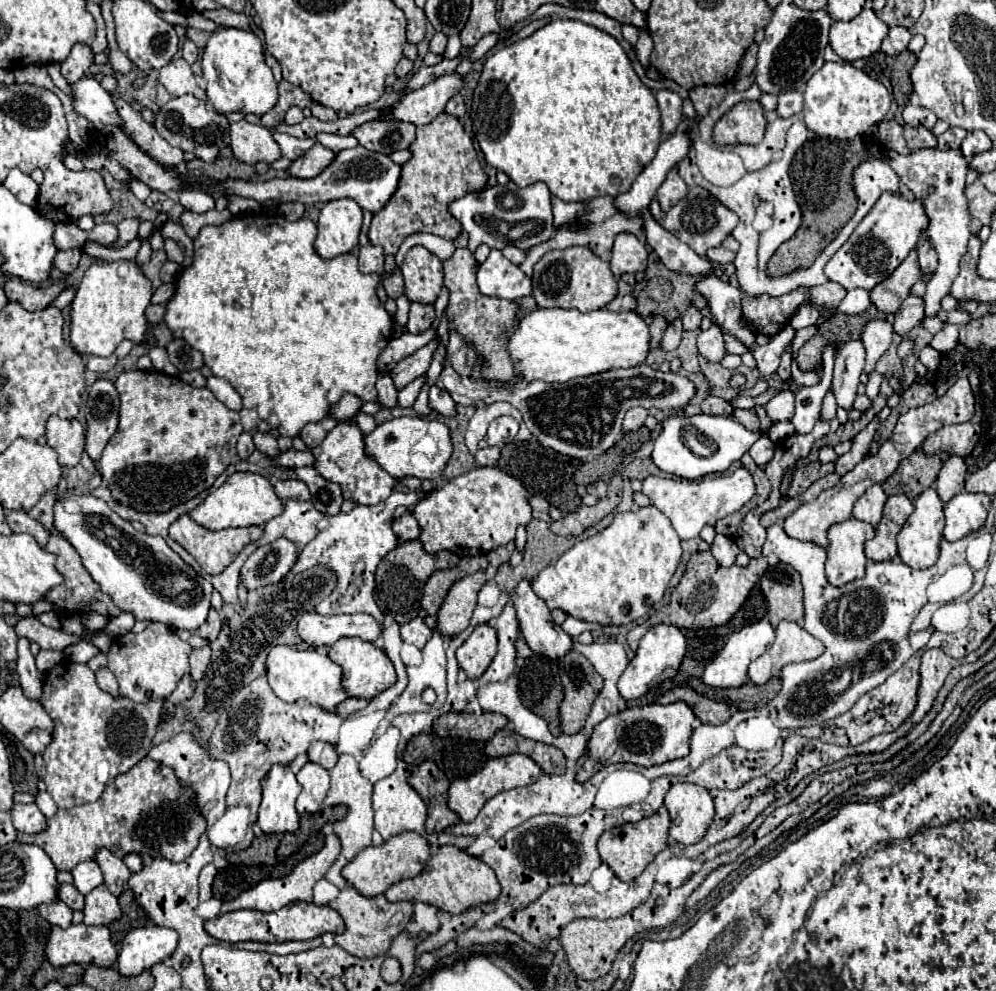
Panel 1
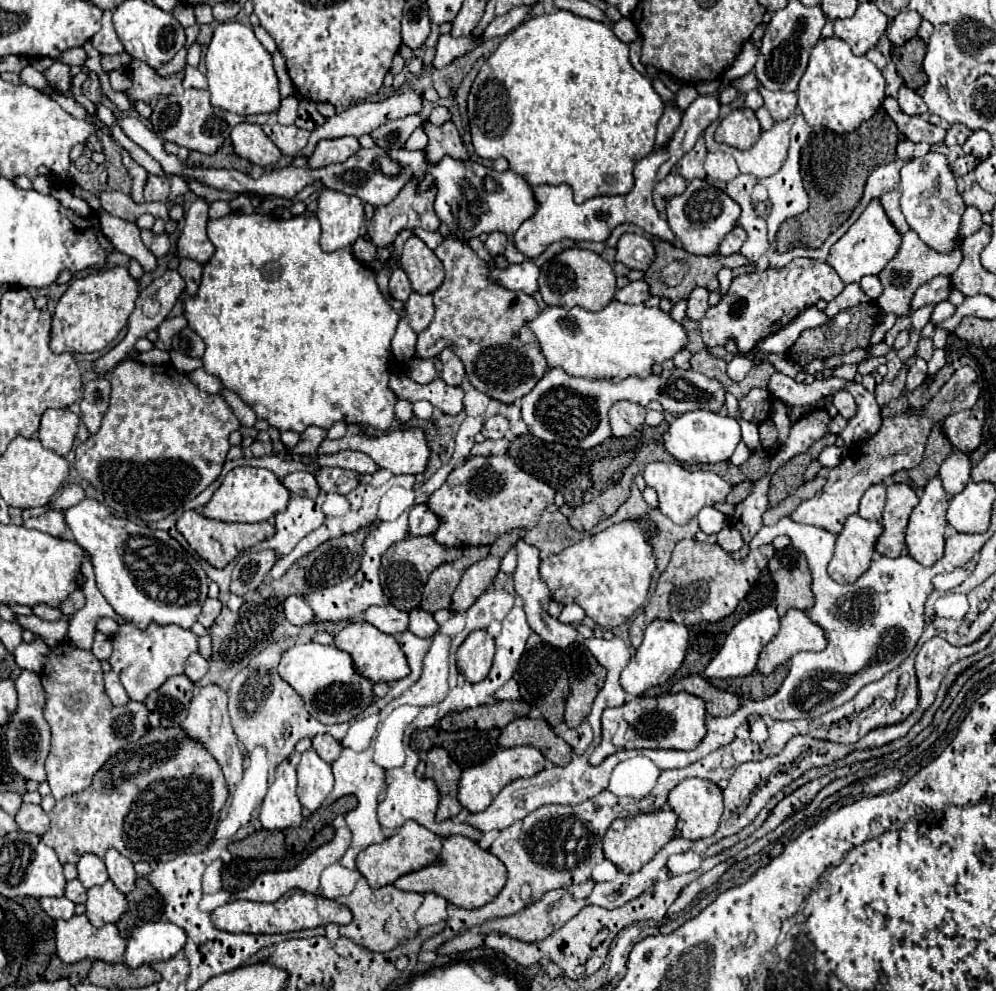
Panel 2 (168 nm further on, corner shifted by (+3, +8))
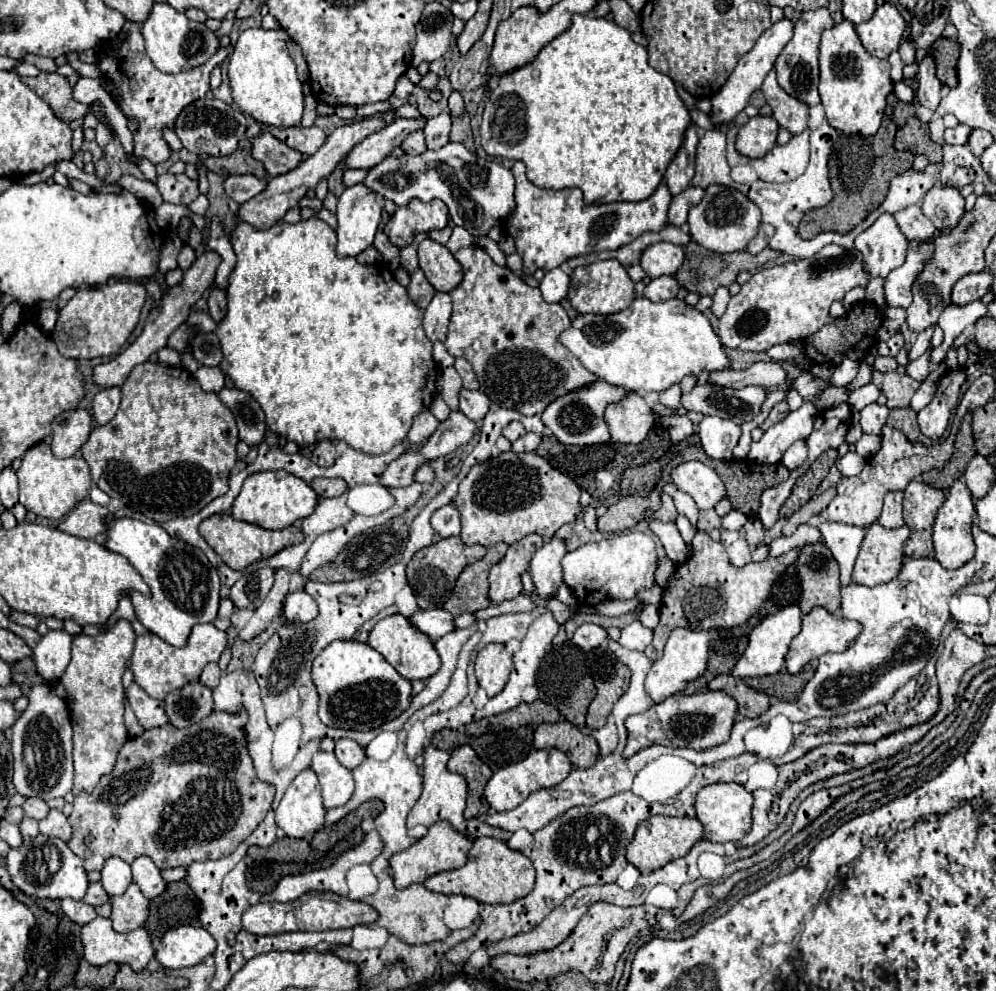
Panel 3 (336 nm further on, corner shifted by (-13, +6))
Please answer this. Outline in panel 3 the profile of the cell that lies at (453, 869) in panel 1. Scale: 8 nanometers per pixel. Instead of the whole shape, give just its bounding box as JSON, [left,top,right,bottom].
[422,838,534,904]

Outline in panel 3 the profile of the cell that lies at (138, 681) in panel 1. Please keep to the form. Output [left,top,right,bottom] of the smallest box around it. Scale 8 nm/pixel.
[130,624,228,700]

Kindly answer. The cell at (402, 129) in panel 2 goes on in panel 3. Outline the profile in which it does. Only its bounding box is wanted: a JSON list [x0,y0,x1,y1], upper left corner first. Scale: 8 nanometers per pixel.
[400,130,426,154]

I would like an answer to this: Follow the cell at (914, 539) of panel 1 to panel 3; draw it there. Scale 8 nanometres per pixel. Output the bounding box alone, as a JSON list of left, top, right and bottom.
[932,480,974,570]

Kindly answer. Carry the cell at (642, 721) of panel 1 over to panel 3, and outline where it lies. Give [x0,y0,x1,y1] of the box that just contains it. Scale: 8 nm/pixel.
[622,692,736,758]

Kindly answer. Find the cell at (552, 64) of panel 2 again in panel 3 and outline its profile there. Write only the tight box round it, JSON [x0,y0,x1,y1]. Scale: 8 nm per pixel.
[480,14,690,204]

